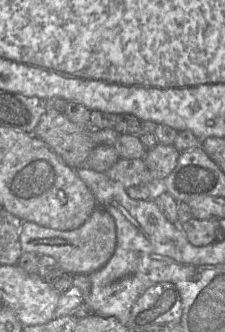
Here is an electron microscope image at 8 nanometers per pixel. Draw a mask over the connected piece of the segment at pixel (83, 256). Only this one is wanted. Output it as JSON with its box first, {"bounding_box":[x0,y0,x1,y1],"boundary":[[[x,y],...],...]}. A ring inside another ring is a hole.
{"bounding_box":[20,206,116,274],"boundary":[[[98,206],[89,218],[74,230],[57,230],[40,226],[34,222],[23,222],[20,243],[23,252],[33,252],[41,256],[51,256],[59,264],[60,269],[73,274],[90,274],[101,269],[112,257],[116,248],[116,225],[114,218],[101,206]]]}

